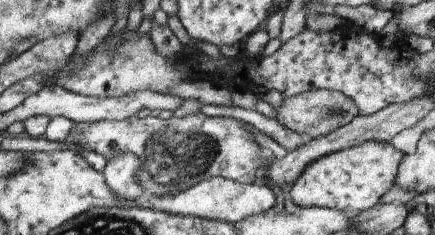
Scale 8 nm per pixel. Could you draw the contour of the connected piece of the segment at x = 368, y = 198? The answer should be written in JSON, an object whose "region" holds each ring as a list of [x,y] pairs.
{"region":[[[366,141],[314,162],[290,188],[299,208],[322,207],[357,213],[374,207],[388,190],[396,188],[403,153],[390,142]]]}

